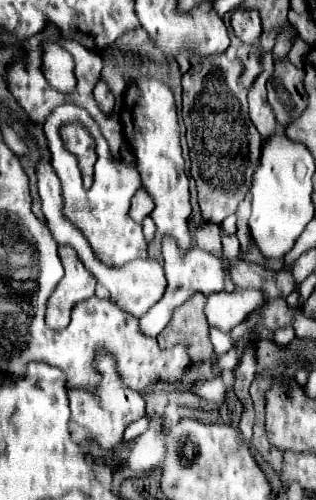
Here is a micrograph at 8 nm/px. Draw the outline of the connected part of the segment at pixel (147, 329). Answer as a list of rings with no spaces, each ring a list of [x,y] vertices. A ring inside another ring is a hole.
[[[162,239],[162,255],[164,255],[164,271],[166,271],[166,293],[164,297],[144,315],[140,317],[140,331],[144,335],[156,337],[166,323],[170,321],[170,315],[174,313],[174,309],[178,305],[182,305],[194,291],[204,291],[204,293],[216,293],[224,289],[224,269],[222,269],[222,261],[218,257],[214,257],[212,253],[200,251],[200,249],[190,249],[188,253],[180,253],[178,247],[170,241],[170,239]]]

